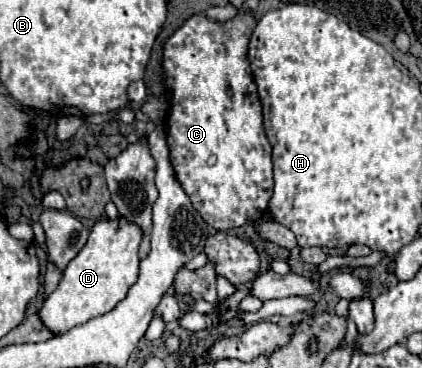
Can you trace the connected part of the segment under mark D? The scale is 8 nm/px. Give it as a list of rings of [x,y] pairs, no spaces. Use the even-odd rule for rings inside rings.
[[[119,215],[117,219],[97,221],[89,233],[89,241],[67,265],[61,283],[39,309],[39,317],[43,319],[43,323],[55,335],[59,335],[75,325],[87,323],[91,317],[109,313],[127,295],[127,289],[135,283],[135,277],[139,275],[137,253],[141,239],[143,229],[137,223],[127,221],[123,215]]]

